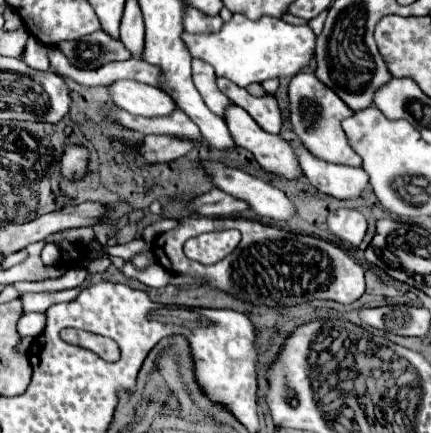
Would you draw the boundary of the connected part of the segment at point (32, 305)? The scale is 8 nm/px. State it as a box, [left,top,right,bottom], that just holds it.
[20,288,80,313]

